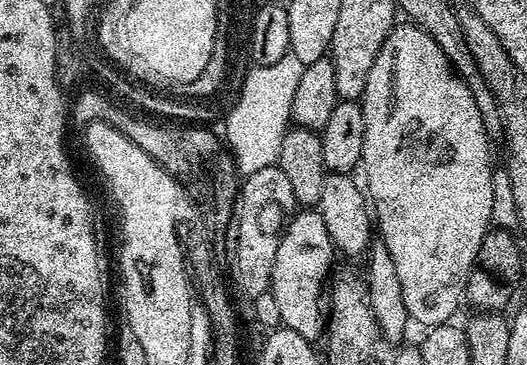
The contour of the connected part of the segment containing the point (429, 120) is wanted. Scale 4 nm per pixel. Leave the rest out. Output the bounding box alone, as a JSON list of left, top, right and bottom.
[362,21,494,329]

